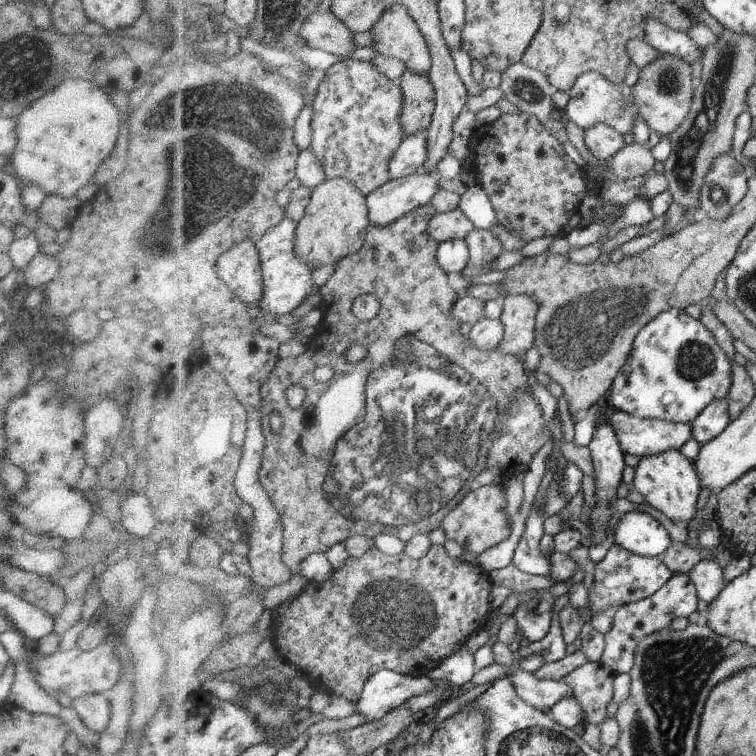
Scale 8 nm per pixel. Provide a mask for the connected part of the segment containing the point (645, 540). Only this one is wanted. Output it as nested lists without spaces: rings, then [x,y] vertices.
[[[627,512],[616,523],[615,543],[632,554],[660,557],[671,542],[666,528],[646,512]]]

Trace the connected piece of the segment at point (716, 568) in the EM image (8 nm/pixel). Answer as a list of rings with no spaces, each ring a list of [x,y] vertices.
[[[706,558],[687,572],[696,587],[698,599],[704,600],[707,604],[716,600],[726,584],[722,570],[716,559]]]

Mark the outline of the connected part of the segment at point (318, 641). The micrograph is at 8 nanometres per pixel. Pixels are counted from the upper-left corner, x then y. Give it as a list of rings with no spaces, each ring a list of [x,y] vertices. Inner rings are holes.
[[[433,544],[428,554],[422,558],[414,558],[414,556],[410,556],[406,551],[402,552],[402,554],[398,554],[398,556],[392,556],[392,554],[382,552],[382,550],[376,546],[362,557],[350,556],[346,564],[347,566],[337,570],[330,580],[326,582],[310,582],[309,587],[298,598],[295,598],[292,602],[288,602],[288,604],[284,606],[280,606],[281,610],[279,610],[279,612],[281,614],[277,618],[279,623],[274,641],[279,649],[285,651],[287,659],[289,659],[291,663],[296,664],[296,666],[300,666],[302,674],[312,680],[312,687],[325,689],[338,696],[343,696],[350,702],[358,703],[370,678],[378,674],[381,670],[386,670],[386,668],[404,672],[404,670],[406,670],[404,666],[410,666],[410,662],[412,662],[412,664],[416,664],[416,668],[410,670],[412,674],[416,672],[416,674],[427,675],[430,670],[438,666],[444,658],[448,658],[448,656],[454,654],[461,645],[464,645],[471,635],[482,629],[490,614],[488,610],[490,608],[490,598],[488,597],[490,596],[493,584],[488,572],[480,567],[480,565],[472,566],[472,564],[466,564],[466,562],[461,559],[452,558],[452,556],[446,552],[444,545]]]

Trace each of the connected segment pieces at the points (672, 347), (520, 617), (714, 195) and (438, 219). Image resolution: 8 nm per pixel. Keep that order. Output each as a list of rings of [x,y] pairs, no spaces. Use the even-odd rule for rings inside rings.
[[[667,310],[658,314],[637,334],[624,368],[608,390],[609,408],[624,410],[640,418],[692,423],[709,404],[726,398],[732,386],[732,362],[703,322],[690,318],[684,310]]]
[[[548,589],[530,590],[528,594],[530,600],[519,602],[514,617],[522,637],[530,642],[536,642],[548,634],[554,598]]]
[[[731,153],[718,154],[704,176],[699,206],[709,218],[726,218],[746,196],[749,177],[749,169],[742,166]]]
[[[454,209],[450,212],[436,213],[430,218],[426,232],[436,240],[444,242],[452,239],[465,239],[474,230],[465,211]]]

